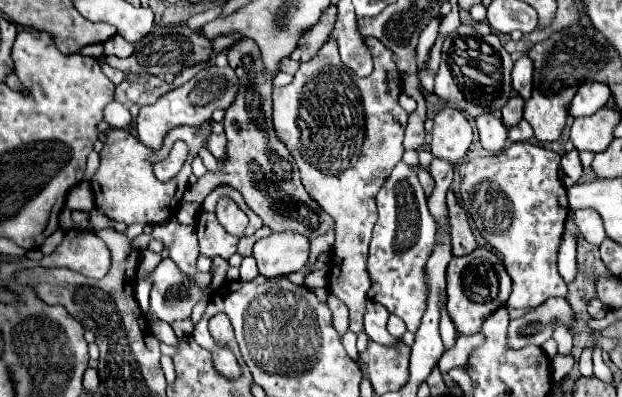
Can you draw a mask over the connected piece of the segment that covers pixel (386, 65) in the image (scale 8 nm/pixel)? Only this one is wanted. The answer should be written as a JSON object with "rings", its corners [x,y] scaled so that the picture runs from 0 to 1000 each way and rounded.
{"rings":[[[588,96],[585,106],[595,116],[601,141],[601,181],[592,196],[576,196],[566,176],[559,176],[543,146],[540,106],[527,101],[498,156],[482,161],[469,212],[437,227],[437,312],[444,343],[447,353],[453,353],[453,363],[460,363],[460,373],[473,393],[492,484],[540,559],[540,610],[527,660],[527,680],[531,680],[527,736],[547,751],[559,771],[563,831],[572,841],[585,826],[582,796],[585,796],[585,766],[592,756],[588,741],[595,725],[595,695],[588,690],[588,635],[592,635],[598,574],[608,549],[601,494],[614,474],[617,453],[627,443],[633,418],[646,403],[650,388],[646,348],[656,307],[656,287],[640,267],[646,186],[633,161],[633,136],[605,96]]]}

